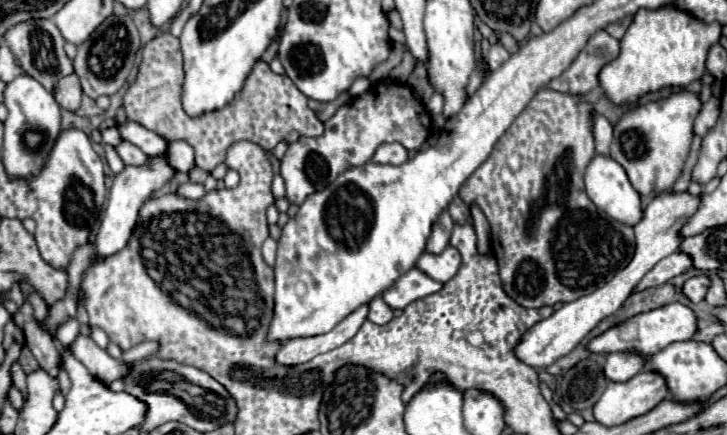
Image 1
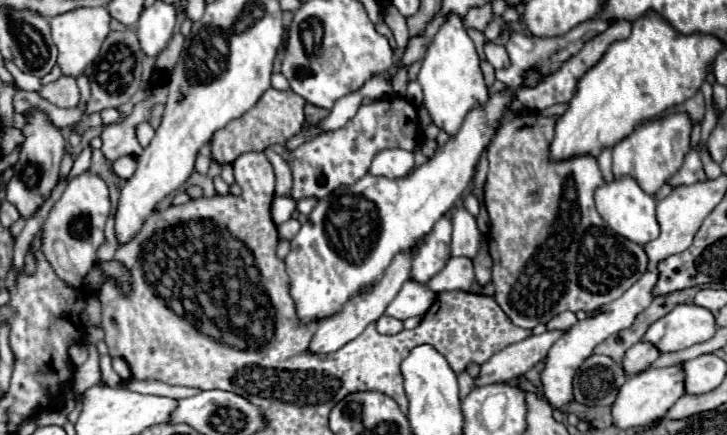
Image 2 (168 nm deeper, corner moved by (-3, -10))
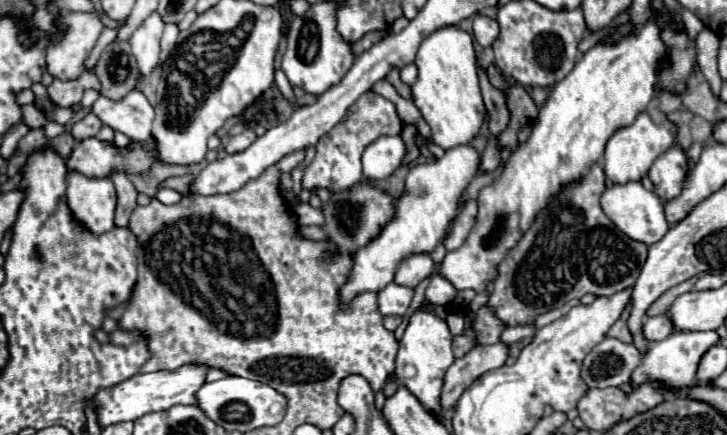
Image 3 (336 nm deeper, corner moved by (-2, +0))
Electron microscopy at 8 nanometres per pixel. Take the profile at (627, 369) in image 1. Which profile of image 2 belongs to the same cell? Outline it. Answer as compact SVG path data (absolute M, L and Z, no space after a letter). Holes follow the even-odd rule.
M637 342L635 346L631 346L627 352L625 352L625 358L621 362L623 370L627 376L631 374L639 374L639 372L645 372L651 368L651 364L659 358L659 352L655 350L655 346L647 344L647 342Z

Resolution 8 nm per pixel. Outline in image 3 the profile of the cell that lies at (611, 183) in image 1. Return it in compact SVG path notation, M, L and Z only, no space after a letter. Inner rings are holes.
M640 182L614 184L602 194L602 210L614 222L618 230L622 230L628 238L644 242L646 246L658 242L668 232L668 222L664 216L664 202L650 190L646 190Z

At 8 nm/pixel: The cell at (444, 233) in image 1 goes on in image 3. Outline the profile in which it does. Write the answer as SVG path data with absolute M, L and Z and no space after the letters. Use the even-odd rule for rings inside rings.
M418 254L418 256L410 256L406 258L396 274L394 274L394 282L408 286L408 288L416 288L420 280L424 280L426 276L430 276L434 272L434 262L430 258L430 254Z

